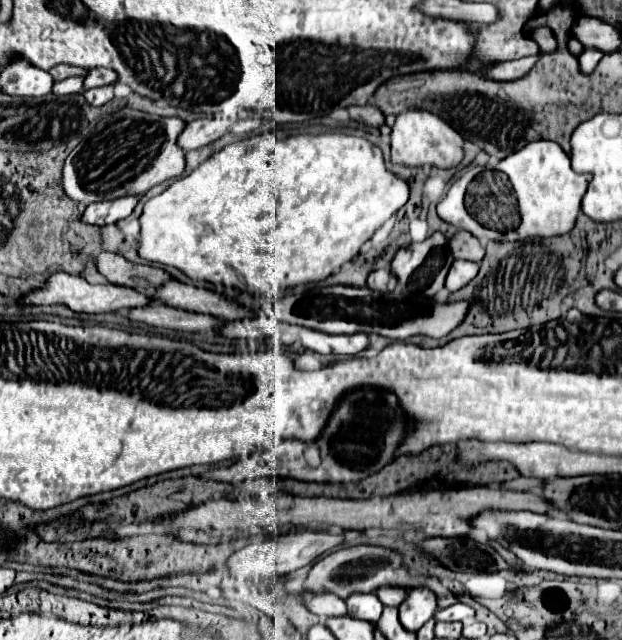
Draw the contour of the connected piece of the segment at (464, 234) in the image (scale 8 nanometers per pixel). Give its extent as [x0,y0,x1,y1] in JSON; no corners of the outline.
[448,231,484,263]

